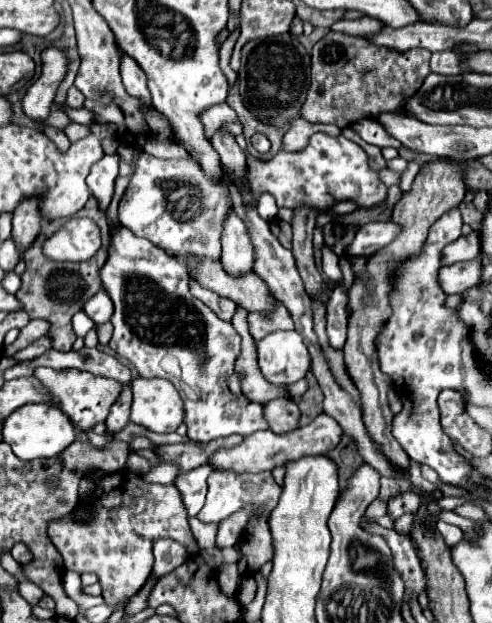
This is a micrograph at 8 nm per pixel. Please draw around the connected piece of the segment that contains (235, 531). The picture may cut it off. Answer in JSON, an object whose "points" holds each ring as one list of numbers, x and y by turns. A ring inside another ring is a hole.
{"points":[[245,508,241,512,233,514,231,518,223,520,219,524,219,532,217,532,217,542,215,542,217,548,233,546,239,540,239,536,241,536,243,528,247,526,247,522,249,522,249,508]]}

